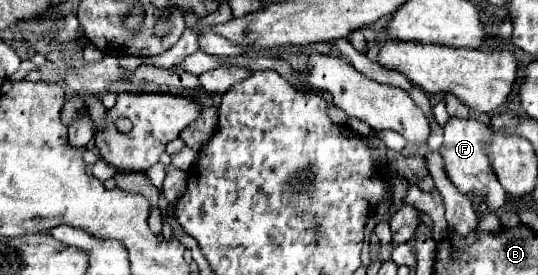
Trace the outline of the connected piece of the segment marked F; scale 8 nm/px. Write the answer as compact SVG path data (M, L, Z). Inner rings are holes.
M451 117L443 125L441 157L443 157L443 163L445 163L447 179L455 185L455 189L459 193L475 193L475 201L479 201L479 193L485 193L489 209L499 209L505 203L507 195L505 195L503 187L499 185L495 173L491 171L491 165L489 165L489 159L487 159L487 153L485 153L487 133L489 133L489 129L475 119L455 119L455 117Z

